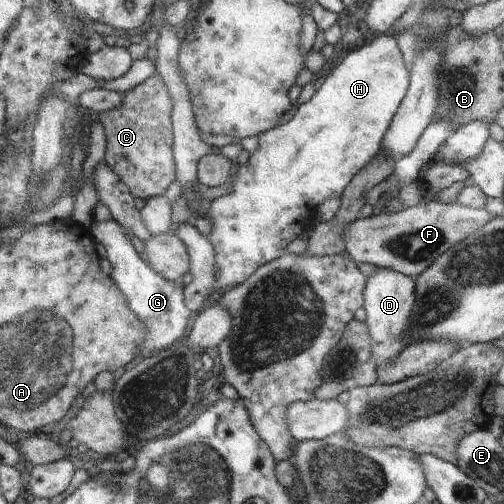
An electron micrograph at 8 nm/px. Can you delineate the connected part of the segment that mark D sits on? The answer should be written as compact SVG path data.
M379 267L368 277L366 288L367 328L370 332L370 350L375 366L386 366L397 360L407 346L403 333L411 324L411 312L414 310L418 293L415 291L415 281L394 269Z

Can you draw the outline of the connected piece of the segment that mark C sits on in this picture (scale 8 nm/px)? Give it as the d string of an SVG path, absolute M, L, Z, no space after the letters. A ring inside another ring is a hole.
M155 74L132 90L124 91L122 106L110 112L99 112L106 135L104 162L116 172L134 198L152 199L165 194L174 182L172 158L172 98L160 75Z

